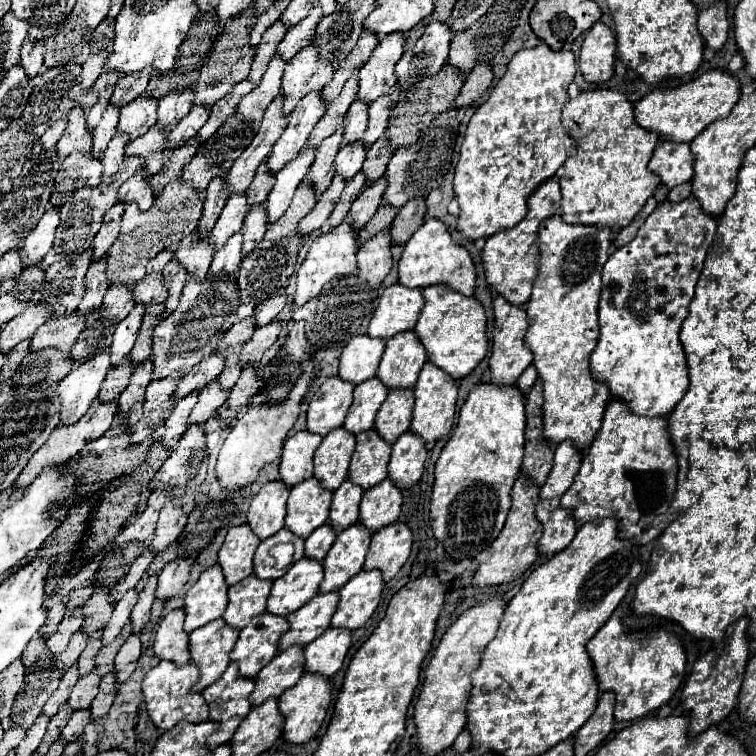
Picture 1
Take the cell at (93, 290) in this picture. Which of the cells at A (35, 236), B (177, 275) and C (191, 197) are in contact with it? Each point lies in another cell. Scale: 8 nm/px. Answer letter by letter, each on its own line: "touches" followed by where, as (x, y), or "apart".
A: apart
B: apart
C: touches (106, 270)

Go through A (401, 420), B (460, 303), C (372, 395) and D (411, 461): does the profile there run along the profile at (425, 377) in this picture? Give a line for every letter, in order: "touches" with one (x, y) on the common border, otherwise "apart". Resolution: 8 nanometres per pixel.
A: touches (412, 409)
B: touches (442, 370)
C: apart
D: touches (418, 436)

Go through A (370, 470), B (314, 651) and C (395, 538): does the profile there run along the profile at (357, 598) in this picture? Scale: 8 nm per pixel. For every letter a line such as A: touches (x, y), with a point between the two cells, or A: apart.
A: apart
B: touches (341, 627)
C: touches (378, 570)

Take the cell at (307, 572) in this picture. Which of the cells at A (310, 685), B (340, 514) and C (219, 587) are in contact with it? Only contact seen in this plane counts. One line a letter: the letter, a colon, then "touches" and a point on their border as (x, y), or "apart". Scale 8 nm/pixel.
A: apart
B: apart
C: apart

